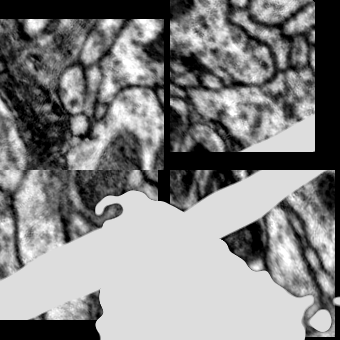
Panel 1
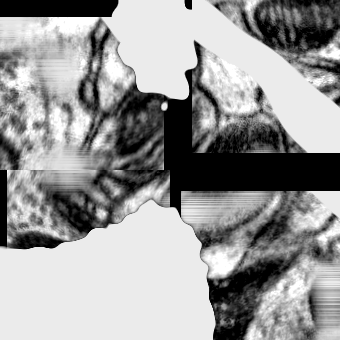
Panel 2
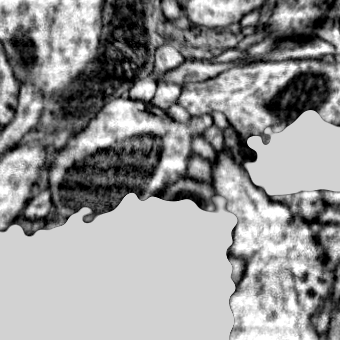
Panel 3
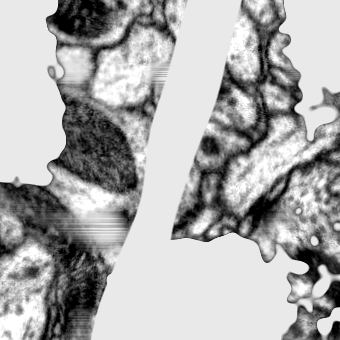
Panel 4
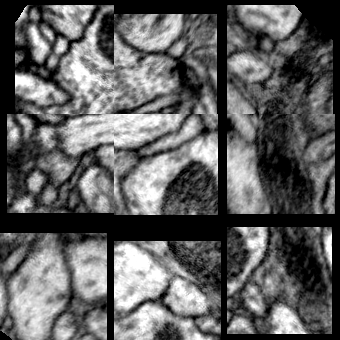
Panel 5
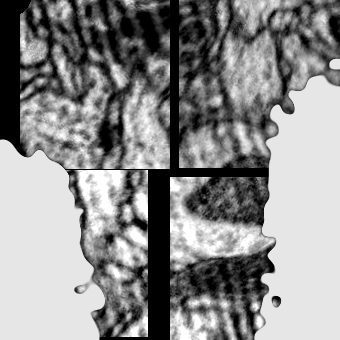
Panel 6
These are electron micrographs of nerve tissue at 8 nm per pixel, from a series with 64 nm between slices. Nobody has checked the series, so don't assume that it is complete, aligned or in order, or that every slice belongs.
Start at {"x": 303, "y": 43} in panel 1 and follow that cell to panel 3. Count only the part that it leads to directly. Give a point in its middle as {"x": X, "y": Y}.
{"x": 335, "y": 239}

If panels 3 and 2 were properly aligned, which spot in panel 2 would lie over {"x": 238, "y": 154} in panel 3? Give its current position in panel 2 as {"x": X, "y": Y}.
{"x": 79, "y": 202}

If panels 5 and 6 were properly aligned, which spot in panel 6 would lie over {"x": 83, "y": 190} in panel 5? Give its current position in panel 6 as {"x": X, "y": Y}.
{"x": 194, "y": 69}

